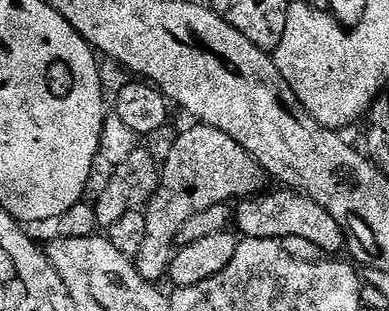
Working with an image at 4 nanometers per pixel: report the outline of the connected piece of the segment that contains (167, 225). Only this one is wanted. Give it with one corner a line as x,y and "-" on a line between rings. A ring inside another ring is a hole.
192,123
192,128
187,128
175,140
175,145
164,159
159,174
159,185
151,199
145,205
143,217
145,218
145,238
141,241
141,250
135,260
135,268
141,274
141,278
152,282
168,275
171,267
173,249
176,247
175,236
185,226
188,218
193,218
195,212
209,210
209,206
217,204
230,205
244,198
250,198
264,191
263,183
268,183
269,177
258,162
243,149
229,134
217,130
208,124

